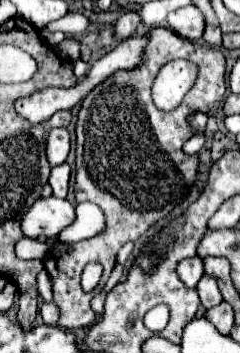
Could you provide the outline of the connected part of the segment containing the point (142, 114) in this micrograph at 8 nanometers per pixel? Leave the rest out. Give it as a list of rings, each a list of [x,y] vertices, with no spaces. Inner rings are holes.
[[[154,26],[148,32],[148,44],[142,54],[142,62],[134,70],[118,70],[102,84],[98,84],[80,106],[76,122],[76,202],[94,202],[106,214],[106,232],[78,242],[56,242],[46,258],[44,268],[50,274],[54,304],[60,310],[60,328],[76,330],[88,328],[96,314],[90,308],[90,300],[100,292],[116,264],[116,252],[130,240],[140,240],[156,222],[166,218],[174,206],[178,206],[186,190],[196,176],[196,158],[182,152],[182,144],[192,136],[186,116],[190,112],[210,112],[212,106],[224,96],[224,56],[220,50],[190,42],[168,28]],[[174,58],[188,58],[198,64],[198,80],[194,88],[184,96],[182,104],[172,112],[162,112],[152,104],[150,86],[156,72]],[[98,262],[104,266],[100,284],[92,292],[80,292],[80,274],[86,264]]]

